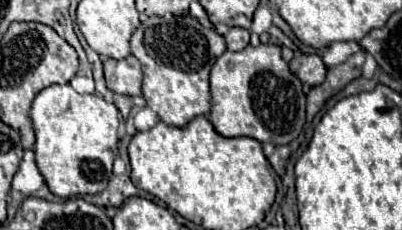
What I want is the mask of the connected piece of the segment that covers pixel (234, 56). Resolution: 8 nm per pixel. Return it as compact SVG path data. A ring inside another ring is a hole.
M247 45L243 51L225 51L211 67L211 113L207 119L223 137L253 137L259 143L287 145L305 125L305 93L289 71L279 45Z

